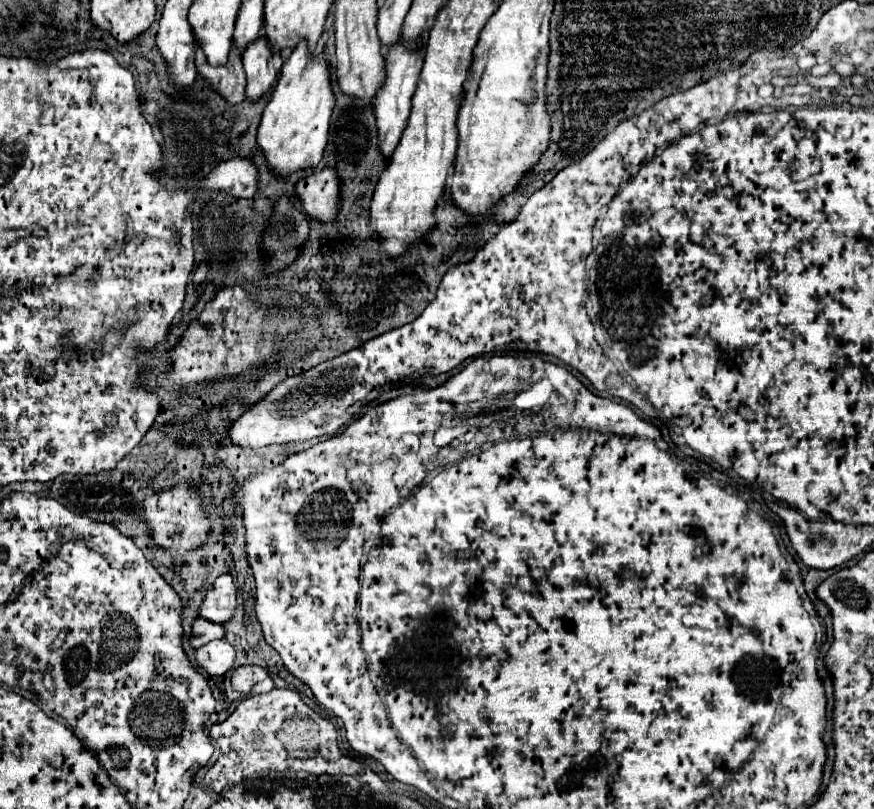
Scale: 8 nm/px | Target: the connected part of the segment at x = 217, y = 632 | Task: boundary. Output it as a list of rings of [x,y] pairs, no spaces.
[[[194,619],[192,621],[192,633],[190,633],[190,645],[194,649],[206,645],[208,641],[224,639],[224,627],[220,623],[210,623],[206,619]]]

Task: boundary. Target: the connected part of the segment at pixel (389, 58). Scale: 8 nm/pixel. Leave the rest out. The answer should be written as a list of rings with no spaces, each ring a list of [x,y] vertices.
[[[396,43],[396,47],[392,47],[386,53],[386,81],[376,97],[376,127],[378,127],[378,149],[382,153],[384,159],[390,159],[396,145],[400,143],[400,137],[404,133],[404,127],[408,123],[408,115],[410,115],[410,107],[412,107],[412,95],[418,83],[418,75],[422,69],[422,47],[418,47],[416,51],[408,51],[406,47],[402,47],[400,43]]]

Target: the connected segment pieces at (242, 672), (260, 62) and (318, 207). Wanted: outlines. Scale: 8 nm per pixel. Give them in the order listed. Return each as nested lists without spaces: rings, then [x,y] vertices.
[[[242,665],[230,673],[232,689],[246,693],[246,695],[256,695],[256,693],[268,693],[274,689],[274,683],[266,669],[258,665]]]
[[[264,37],[256,39],[242,55],[246,71],[246,101],[260,101],[276,81],[276,69],[272,65],[274,53]]]
[[[322,169],[308,177],[308,181],[300,181],[296,185],[298,197],[304,205],[304,211],[318,219],[320,223],[328,223],[336,219],[338,205],[340,205],[340,187],[338,175],[334,169]]]

